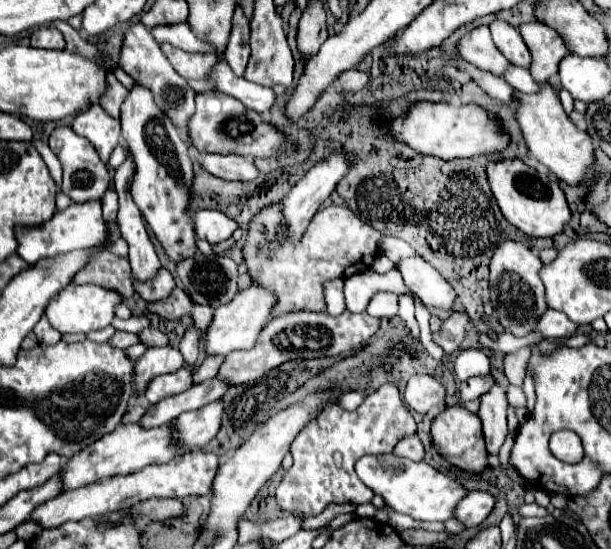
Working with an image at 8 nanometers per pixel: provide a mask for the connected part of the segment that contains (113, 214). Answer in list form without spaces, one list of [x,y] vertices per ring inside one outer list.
[[[108,189],[100,201],[102,201],[103,219],[106,222],[116,221],[119,205],[118,197],[116,197],[116,191],[114,191],[114,189]]]

